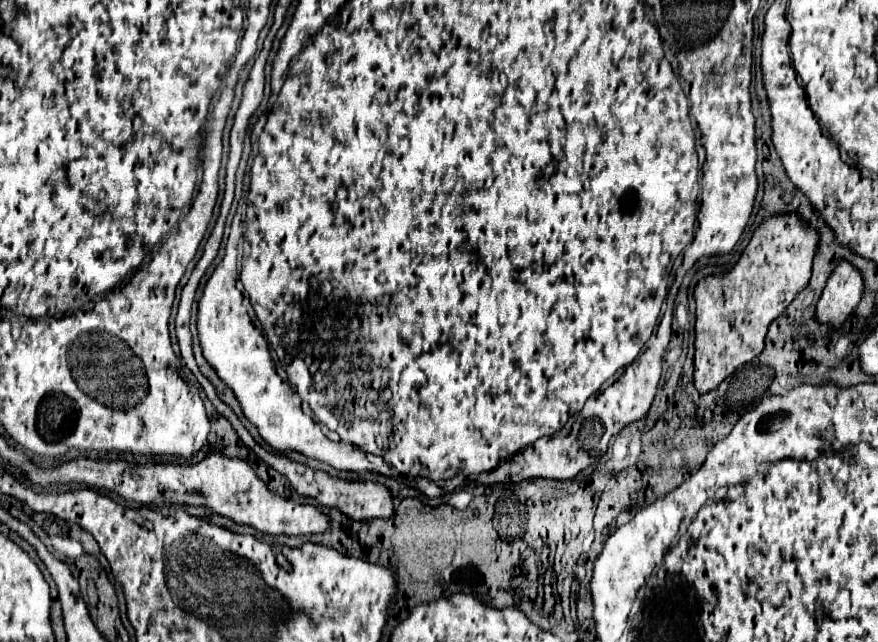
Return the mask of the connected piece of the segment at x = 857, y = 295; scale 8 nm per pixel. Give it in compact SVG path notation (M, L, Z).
M841 262L825 284L825 290L815 308L815 318L819 322L827 322L833 330L837 330L852 314L861 300L861 294L861 274L849 262Z

